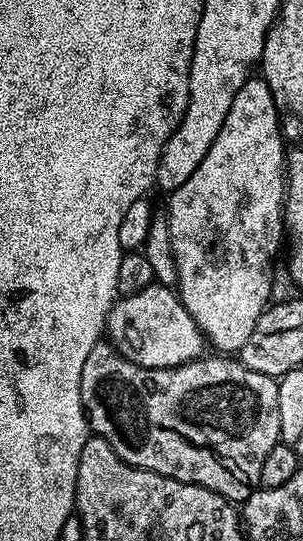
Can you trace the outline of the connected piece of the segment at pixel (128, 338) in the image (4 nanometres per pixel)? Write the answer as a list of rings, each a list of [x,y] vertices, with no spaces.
[[[153,283],[138,294],[120,296],[106,325],[107,339],[120,355],[143,368],[173,368],[201,359],[206,341],[200,327],[171,287]]]

